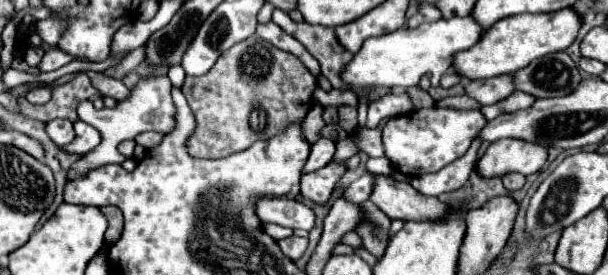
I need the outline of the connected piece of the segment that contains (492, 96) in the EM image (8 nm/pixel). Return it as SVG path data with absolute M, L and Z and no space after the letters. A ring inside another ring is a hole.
M501 75L501 77L489 77L489 79L471 79L465 85L465 93L475 99L479 105L493 105L509 93L513 93L513 83L511 77Z

